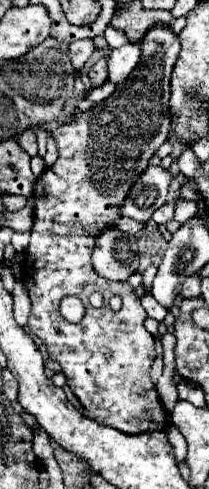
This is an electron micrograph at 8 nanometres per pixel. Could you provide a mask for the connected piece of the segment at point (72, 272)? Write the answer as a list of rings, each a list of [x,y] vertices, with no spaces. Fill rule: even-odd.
[[[154,26],[154,30],[150,30],[150,34],[146,34],[146,38],[142,40],[142,58],[140,58],[138,66],[132,70],[132,74],[128,76],[128,80],[126,80],[124,84],[120,84],[120,86],[116,88],[116,92],[110,94],[106,100],[102,100],[102,102],[90,106],[86,112],[76,114],[68,124],[60,124],[60,126],[56,126],[56,128],[50,132],[50,136],[58,142],[60,156],[58,156],[58,160],[56,160],[52,166],[48,166],[48,168],[44,170],[44,174],[36,180],[36,186],[34,186],[34,226],[32,226],[30,244],[28,244],[26,252],[24,252],[24,264],[22,264],[22,284],[28,288],[28,294],[30,294],[30,300],[32,300],[32,314],[30,314],[28,328],[44,342],[46,352],[48,352],[48,358],[50,358],[50,360],[56,360],[56,362],[62,366],[62,372],[64,372],[64,376],[66,376],[66,384],[70,386],[70,390],[74,392],[74,396],[80,400],[80,404],[82,404],[82,408],[84,408],[82,414],[84,414],[86,418],[96,420],[96,422],[102,424],[102,426],[116,428],[116,430],[120,430],[120,432],[124,432],[124,434],[164,432],[164,430],[168,428],[168,424],[170,424],[170,418],[168,418],[168,412],[164,410],[162,400],[160,400],[160,396],[158,396],[158,392],[156,392],[156,384],[150,380],[150,366],[152,366],[152,362],[154,362],[154,358],[156,358],[156,350],[154,350],[154,336],[144,328],[144,320],[146,320],[148,316],[146,316],[146,312],[142,310],[140,298],[136,296],[134,288],[132,288],[128,282],[110,282],[110,280],[106,280],[106,278],[100,278],[100,276],[94,272],[94,268],[92,268],[90,256],[92,256],[92,248],[94,248],[94,238],[98,238],[106,228],[114,226],[114,222],[116,222],[118,218],[122,218],[122,212],[120,212],[120,210],[122,210],[122,204],[124,204],[124,200],[126,200],[130,188],[132,188],[134,182],[140,178],[140,174],[148,168],[148,160],[150,160],[150,158],[156,154],[156,150],[168,140],[168,134],[170,134],[170,104],[168,104],[168,100],[170,100],[170,74],[172,74],[172,68],[174,68],[174,64],[176,64],[178,52],[180,52],[178,36],[172,34],[172,30],[170,30],[168,26]],[[92,292],[100,292],[100,294],[104,296],[104,304],[102,304],[100,308],[94,308],[94,306],[90,304],[88,296],[90,296]],[[68,294],[76,294],[76,296],[84,302],[84,306],[86,306],[86,316],[84,316],[78,324],[72,324],[72,322],[64,320],[62,314],[60,314],[60,300],[62,300],[64,296],[68,296]],[[112,296],[120,296],[120,298],[122,298],[122,308],[120,308],[120,310],[112,310],[112,308],[110,308],[108,300],[110,300]]]

